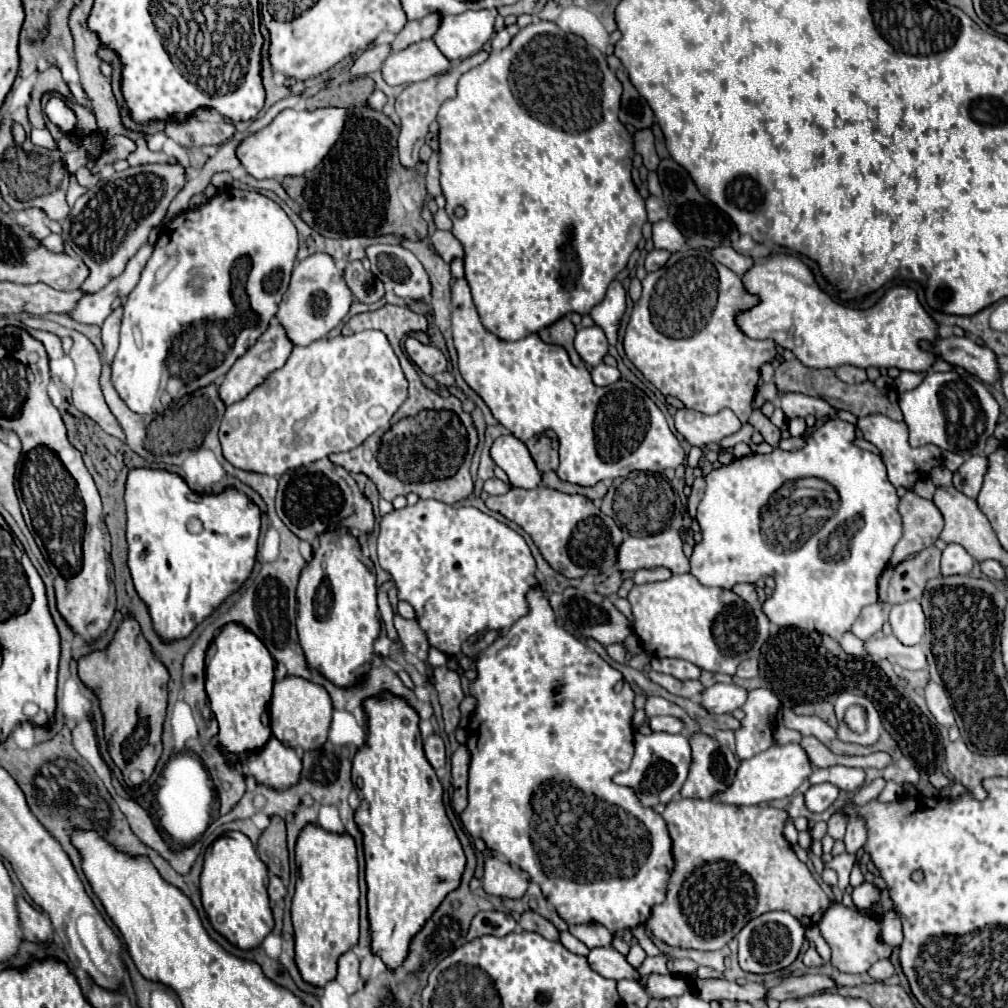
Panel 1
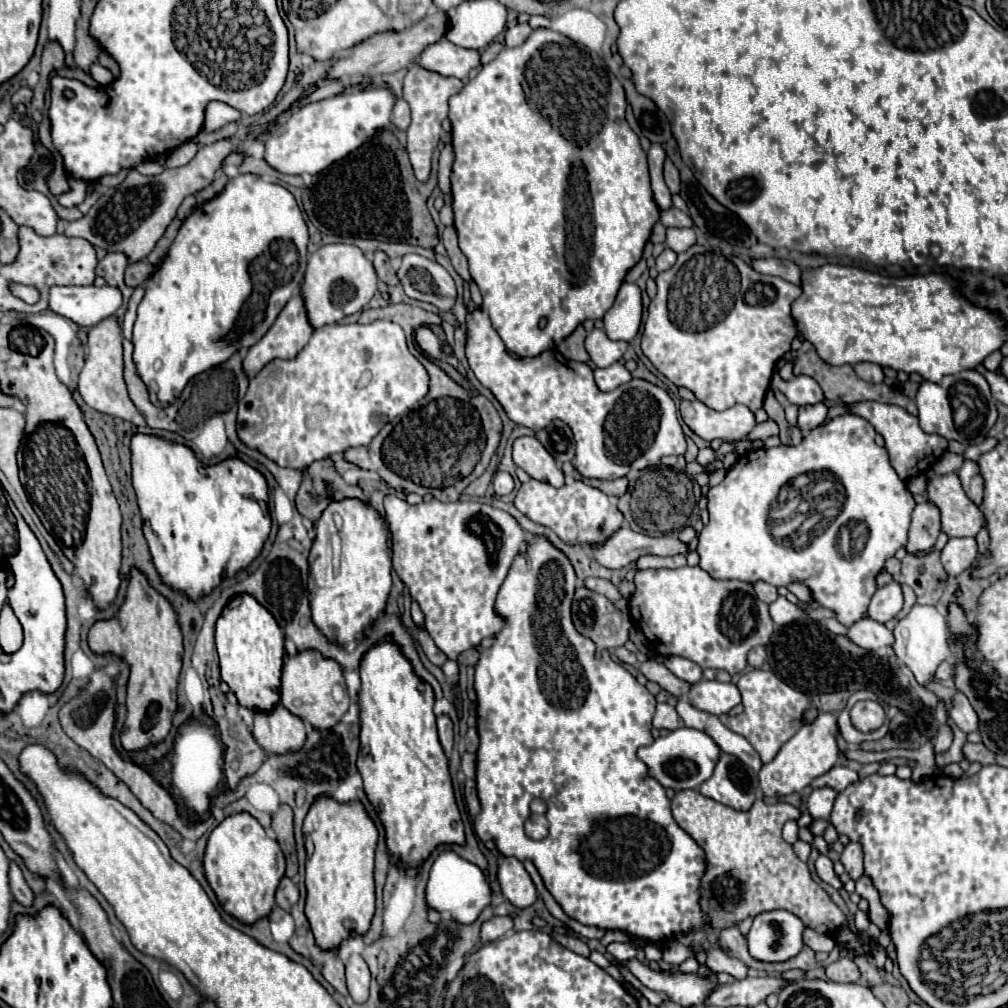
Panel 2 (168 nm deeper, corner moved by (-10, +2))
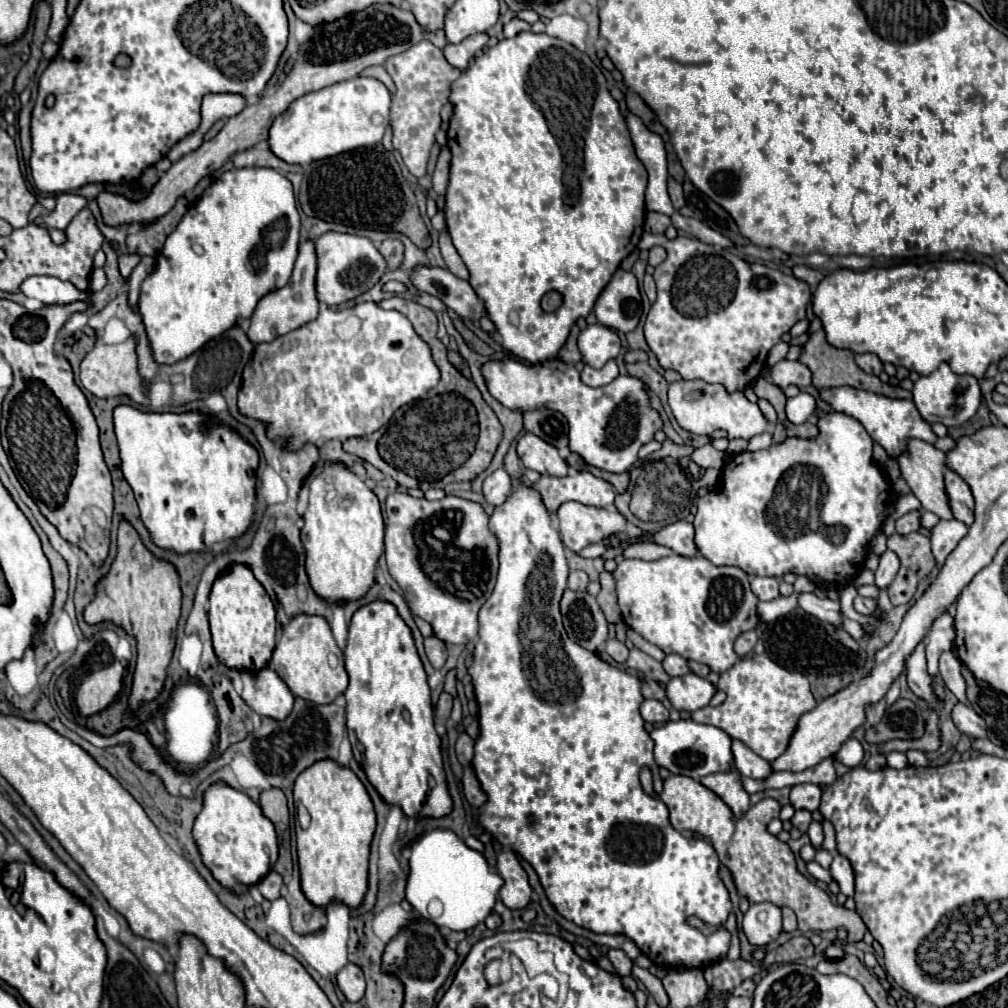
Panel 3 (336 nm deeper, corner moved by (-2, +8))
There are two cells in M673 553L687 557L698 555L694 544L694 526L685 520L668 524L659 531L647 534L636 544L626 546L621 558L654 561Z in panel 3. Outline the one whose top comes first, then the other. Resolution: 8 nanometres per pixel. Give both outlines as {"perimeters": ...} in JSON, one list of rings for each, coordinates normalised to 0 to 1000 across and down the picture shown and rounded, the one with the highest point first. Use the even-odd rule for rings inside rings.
{"perimeters":[[[[673,516],[659,522],[654,527],[642,530],[639,536],[666,544],[668,549],[676,552],[692,551],[691,543],[688,540],[688,522],[680,516]]],[[[637,535],[631,540],[621,542],[616,554],[649,557],[661,552],[666,552],[666,550],[668,550],[666,544],[661,544],[661,542],[655,542],[655,540],[651,538],[644,538]]]]}

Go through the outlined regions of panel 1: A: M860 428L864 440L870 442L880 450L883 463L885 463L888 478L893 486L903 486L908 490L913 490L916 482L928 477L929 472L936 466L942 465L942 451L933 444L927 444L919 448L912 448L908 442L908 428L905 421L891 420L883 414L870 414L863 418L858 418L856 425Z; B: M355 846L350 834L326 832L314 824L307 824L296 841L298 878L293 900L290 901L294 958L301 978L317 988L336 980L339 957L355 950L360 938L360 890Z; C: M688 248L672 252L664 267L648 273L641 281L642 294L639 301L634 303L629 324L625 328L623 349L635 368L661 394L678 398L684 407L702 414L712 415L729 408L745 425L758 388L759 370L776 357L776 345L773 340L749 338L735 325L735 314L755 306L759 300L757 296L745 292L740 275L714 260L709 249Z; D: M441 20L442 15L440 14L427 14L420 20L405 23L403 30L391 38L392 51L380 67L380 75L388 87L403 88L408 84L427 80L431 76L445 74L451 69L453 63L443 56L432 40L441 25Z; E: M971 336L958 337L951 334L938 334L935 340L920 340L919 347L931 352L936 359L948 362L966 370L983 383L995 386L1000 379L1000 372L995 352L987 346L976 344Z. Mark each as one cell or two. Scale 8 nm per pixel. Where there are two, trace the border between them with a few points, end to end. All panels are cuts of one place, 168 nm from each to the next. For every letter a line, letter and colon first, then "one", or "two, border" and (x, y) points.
A: one
B: one
C: one
D: two, border (431, 39), (421, 39), (403, 49), (391, 51)
E: one

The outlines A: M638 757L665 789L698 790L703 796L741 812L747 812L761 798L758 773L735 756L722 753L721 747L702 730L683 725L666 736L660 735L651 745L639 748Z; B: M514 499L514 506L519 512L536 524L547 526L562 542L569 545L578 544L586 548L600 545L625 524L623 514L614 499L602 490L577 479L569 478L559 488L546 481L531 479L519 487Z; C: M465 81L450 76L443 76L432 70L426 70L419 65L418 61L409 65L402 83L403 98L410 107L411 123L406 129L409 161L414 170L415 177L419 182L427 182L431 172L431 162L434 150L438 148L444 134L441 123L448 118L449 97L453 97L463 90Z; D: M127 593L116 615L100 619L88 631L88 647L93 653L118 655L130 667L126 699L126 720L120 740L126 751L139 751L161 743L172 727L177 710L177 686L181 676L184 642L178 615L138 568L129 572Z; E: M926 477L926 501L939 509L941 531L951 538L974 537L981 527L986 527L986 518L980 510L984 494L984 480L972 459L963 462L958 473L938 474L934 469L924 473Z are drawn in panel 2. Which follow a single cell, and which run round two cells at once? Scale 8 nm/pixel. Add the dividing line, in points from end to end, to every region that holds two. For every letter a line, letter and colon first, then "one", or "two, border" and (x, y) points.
A: two, border (722, 753), (717, 759), (712, 773), (698, 789)
B: one
C: one
D: one
E: two, border (958, 473), (957, 476), (962, 489), (979, 507)

